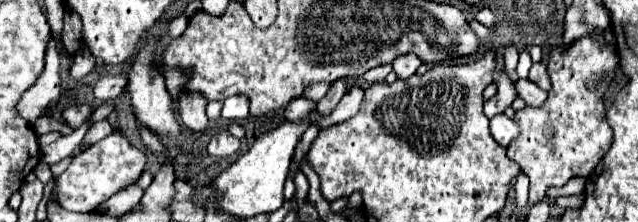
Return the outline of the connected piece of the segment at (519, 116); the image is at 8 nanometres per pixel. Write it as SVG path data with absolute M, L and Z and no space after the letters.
M581 37L569 47L551 47L547 61L551 91L541 107L525 105L521 111L515 111L513 121L519 125L519 137L507 147L509 159L517 161L531 179L529 205L543 201L547 187L561 187L573 177L591 175L609 151L613 131L605 121L603 93L617 67L617 51L611 45L601 49L589 37Z

